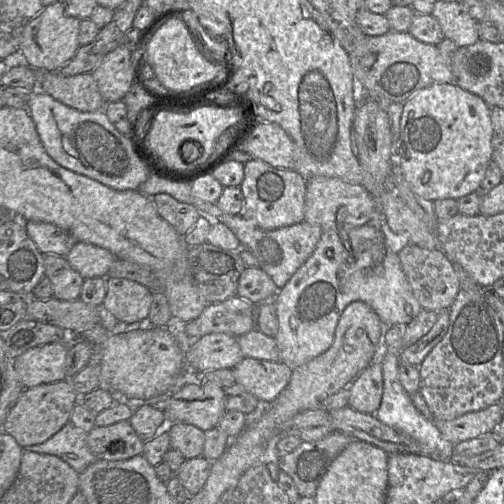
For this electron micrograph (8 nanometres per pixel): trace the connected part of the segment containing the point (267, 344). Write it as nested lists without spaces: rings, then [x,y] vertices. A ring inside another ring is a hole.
[[[254,329],[237,339],[244,358],[281,362],[280,349],[274,337]]]

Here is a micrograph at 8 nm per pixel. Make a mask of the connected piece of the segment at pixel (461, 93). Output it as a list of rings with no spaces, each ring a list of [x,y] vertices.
[[[454,83],[432,84],[415,92],[404,103],[400,145],[395,158],[413,192],[434,202],[439,199],[457,200],[481,190],[486,169],[492,160],[491,109],[481,97]]]

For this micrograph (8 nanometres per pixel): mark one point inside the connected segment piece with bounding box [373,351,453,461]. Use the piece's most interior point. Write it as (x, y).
(396, 410)

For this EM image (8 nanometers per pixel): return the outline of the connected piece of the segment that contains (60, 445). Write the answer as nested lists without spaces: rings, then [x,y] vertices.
[[[71,422],[44,443],[22,448],[24,451],[58,456],[79,474],[98,460],[87,445],[87,432]]]

